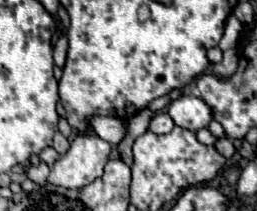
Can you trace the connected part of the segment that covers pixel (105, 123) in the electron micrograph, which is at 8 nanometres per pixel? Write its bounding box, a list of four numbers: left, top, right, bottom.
[91,117,119,145]

